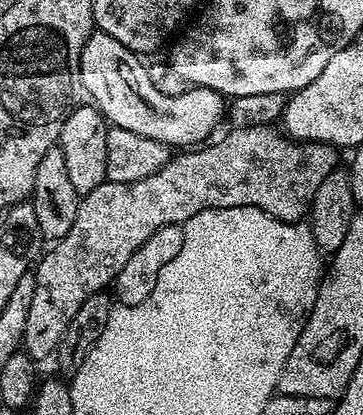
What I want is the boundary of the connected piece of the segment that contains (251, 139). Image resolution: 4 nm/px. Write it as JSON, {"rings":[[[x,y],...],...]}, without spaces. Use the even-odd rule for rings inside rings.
{"rings":[[[269,125],[231,129],[220,141],[214,141],[172,156],[165,167],[161,167],[161,171],[148,178],[137,179],[136,182],[106,180],[101,183],[101,187],[82,194],[77,207],[77,219],[73,219],[69,235],[54,242],[40,256],[33,269],[33,303],[29,307],[29,316],[25,318],[25,335],[21,346],[22,352],[28,353],[32,361],[42,363],[46,357],[50,358],[54,354],[61,343],[61,335],[65,335],[69,323],[73,323],[73,315],[77,315],[81,303],[85,303],[89,295],[104,292],[114,282],[121,267],[129,263],[133,251],[137,251],[137,247],[141,247],[141,243],[145,243],[153,231],[161,231],[161,227],[166,225],[182,225],[203,209],[225,207],[257,207],[278,221],[302,222],[308,216],[318,187],[337,169],[335,146],[312,141],[292,141],[278,128]]]}

